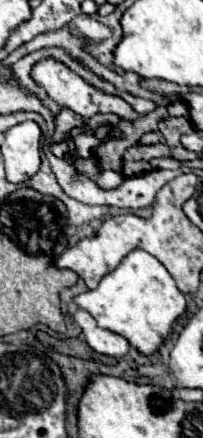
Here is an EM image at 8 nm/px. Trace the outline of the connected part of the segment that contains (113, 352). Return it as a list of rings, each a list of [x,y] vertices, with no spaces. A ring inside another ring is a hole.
[[[78,310],[74,314],[74,320],[76,324],[82,328],[84,336],[86,336],[86,342],[88,346],[98,352],[98,354],[104,354],[104,356],[114,356],[114,358],[122,358],[128,350],[130,350],[130,344],[124,336],[120,334],[114,334],[110,330],[104,330],[96,324],[96,320],[86,312],[86,310]]]

